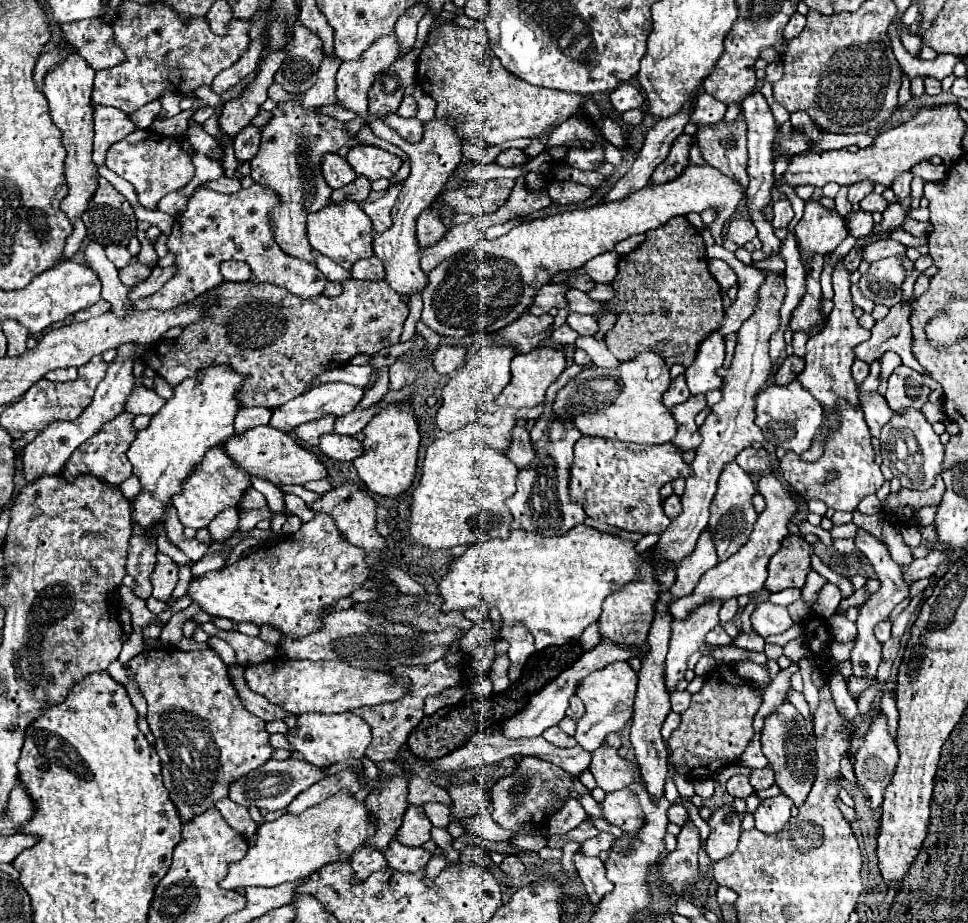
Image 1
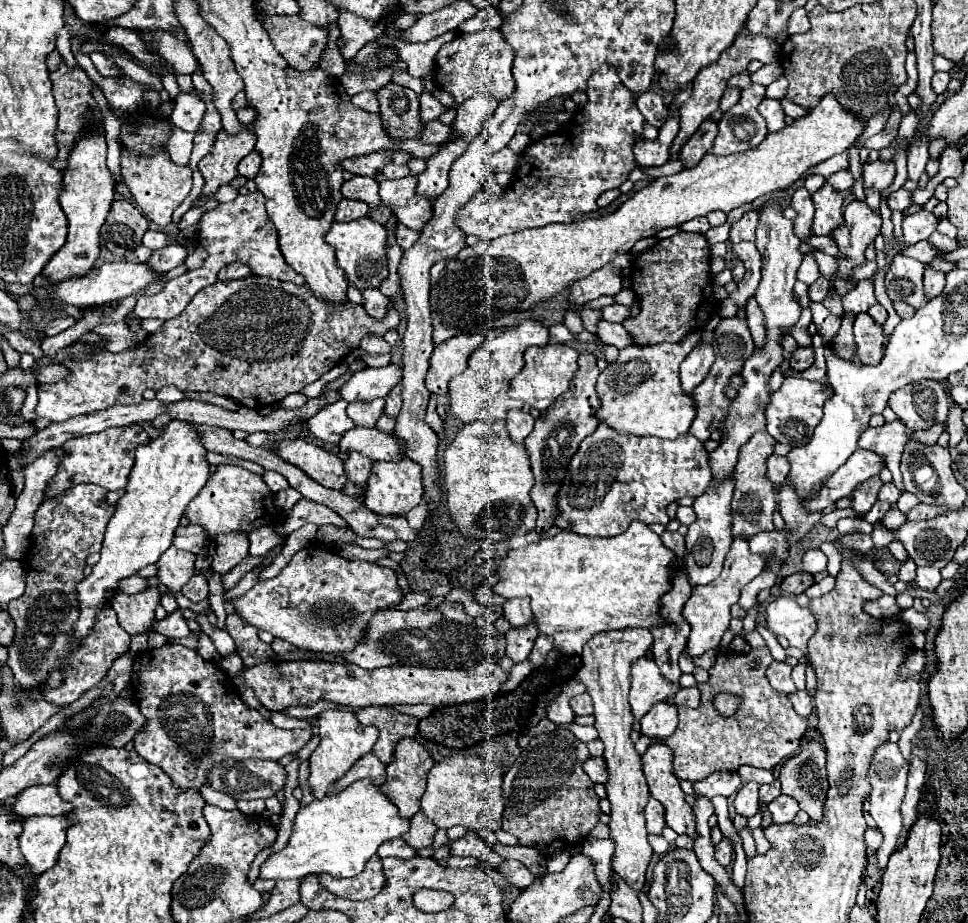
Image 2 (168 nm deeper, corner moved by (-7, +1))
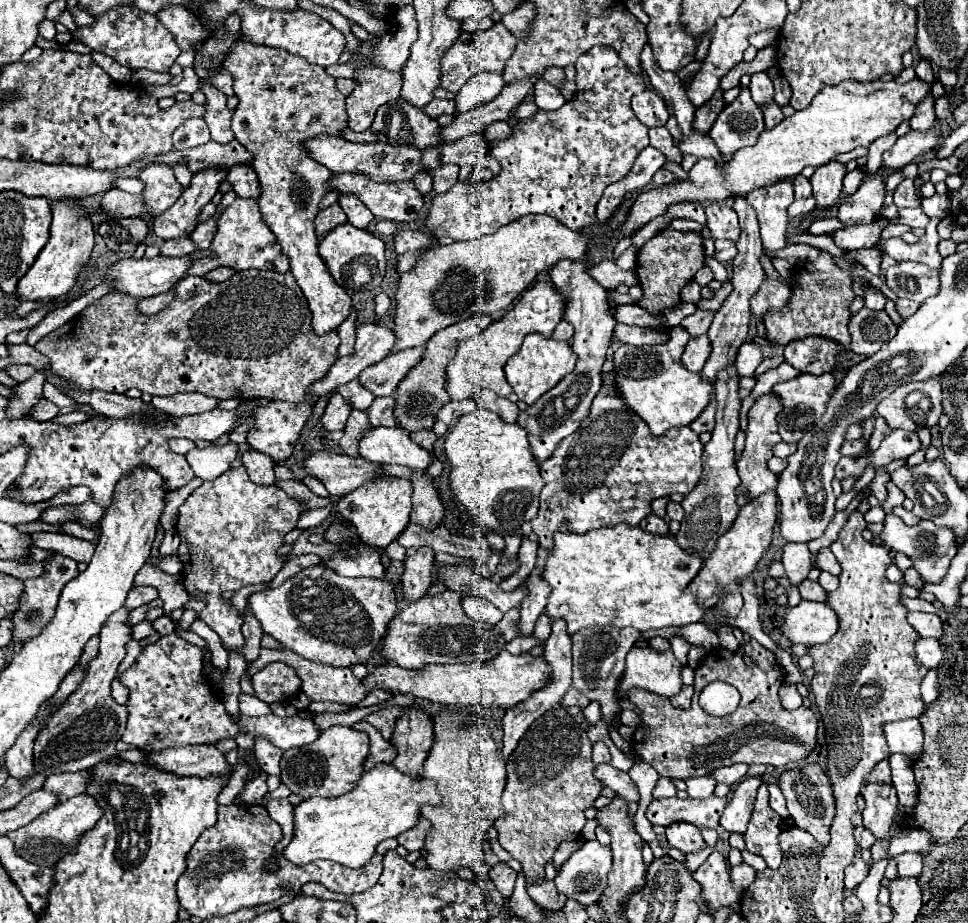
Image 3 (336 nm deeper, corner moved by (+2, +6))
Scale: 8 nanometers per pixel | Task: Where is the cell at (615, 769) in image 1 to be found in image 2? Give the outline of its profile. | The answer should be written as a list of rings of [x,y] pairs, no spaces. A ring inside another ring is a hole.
[[[611,630],[593,636],[581,654],[581,668],[577,670],[579,682],[587,686],[587,692],[595,706],[595,728],[599,730],[599,738],[605,744],[605,762],[609,770],[607,782],[607,800],[611,802],[611,820],[609,820],[609,838],[615,842],[615,854],[611,860],[613,870],[635,890],[639,892],[641,902],[647,896],[641,892],[645,884],[645,872],[651,862],[653,850],[647,842],[647,828],[643,810],[649,800],[649,788],[641,768],[641,756],[635,750],[631,740],[633,730],[633,712],[629,706],[629,686],[631,686],[631,664],[647,654],[653,644],[653,636],[649,630]]]

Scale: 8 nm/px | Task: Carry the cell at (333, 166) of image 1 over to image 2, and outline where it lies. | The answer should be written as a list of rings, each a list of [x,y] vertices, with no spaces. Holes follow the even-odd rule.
[[[353,176],[347,180],[341,188],[343,198],[349,200],[361,200],[369,206],[369,210],[375,210],[379,206],[379,186],[373,178],[363,178],[363,176]]]

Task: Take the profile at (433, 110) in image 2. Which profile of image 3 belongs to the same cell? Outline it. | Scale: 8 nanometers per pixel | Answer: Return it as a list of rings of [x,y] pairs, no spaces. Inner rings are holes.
[[[434,99],[434,101],[430,101],[428,105],[424,105],[422,113],[426,113],[426,115],[432,117],[432,119],[436,119],[436,117],[442,115],[442,113],[450,113],[450,115],[454,115],[454,101]]]

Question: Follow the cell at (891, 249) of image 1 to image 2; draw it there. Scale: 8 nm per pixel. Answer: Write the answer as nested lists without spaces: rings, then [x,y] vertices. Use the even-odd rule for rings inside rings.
[[[923,240],[923,242],[917,242],[917,244],[909,246],[907,250],[903,250],[903,254],[909,256],[909,258],[919,260],[919,262],[923,262],[923,264],[929,264],[929,262],[937,260],[939,256],[943,256],[945,252],[939,250],[939,248],[935,248],[929,240]]]

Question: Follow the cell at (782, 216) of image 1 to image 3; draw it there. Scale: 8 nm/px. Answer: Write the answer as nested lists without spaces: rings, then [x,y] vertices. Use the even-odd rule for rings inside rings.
[[[796,175],[794,177],[794,197],[796,199],[806,199],[812,195],[812,187],[810,187],[810,181],[802,175]]]

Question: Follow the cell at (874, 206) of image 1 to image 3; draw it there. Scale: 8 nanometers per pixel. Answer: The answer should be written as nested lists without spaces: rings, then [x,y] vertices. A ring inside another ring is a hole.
[[[911,162],[904,167],[904,181],[894,191],[894,205],[896,207],[920,207],[920,199],[916,195],[914,177],[918,175],[918,162]]]

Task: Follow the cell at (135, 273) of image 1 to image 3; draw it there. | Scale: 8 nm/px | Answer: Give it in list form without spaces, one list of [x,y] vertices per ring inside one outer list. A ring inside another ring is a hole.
[[[188,237],[168,239],[160,247],[160,255],[164,255],[164,257],[186,257],[192,251],[196,251],[196,247],[194,247],[194,243]]]

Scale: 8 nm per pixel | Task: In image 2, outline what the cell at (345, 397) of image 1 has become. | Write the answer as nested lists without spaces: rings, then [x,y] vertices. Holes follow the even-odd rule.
[[[389,364],[385,368],[365,368],[353,374],[341,386],[341,398],[347,402],[367,402],[375,398],[385,398],[393,386],[403,378],[401,364]]]

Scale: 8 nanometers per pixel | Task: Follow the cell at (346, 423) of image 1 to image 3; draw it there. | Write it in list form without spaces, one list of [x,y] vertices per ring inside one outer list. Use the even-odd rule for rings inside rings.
[[[352,379],[350,383],[346,383],[346,385],[342,385],[340,389],[338,389],[338,393],[344,397],[344,401],[352,407],[352,409],[368,409],[370,405],[372,405],[372,401],[374,401],[374,395],[368,391],[368,389],[364,389],[360,383],[358,383],[358,379]]]

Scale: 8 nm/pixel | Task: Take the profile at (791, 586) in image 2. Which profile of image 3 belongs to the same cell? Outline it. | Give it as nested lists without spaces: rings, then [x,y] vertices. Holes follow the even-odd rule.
[[[806,579],[798,585],[798,589],[800,589],[802,599],[810,599],[810,601],[824,601],[826,599],[826,591],[816,581]]]

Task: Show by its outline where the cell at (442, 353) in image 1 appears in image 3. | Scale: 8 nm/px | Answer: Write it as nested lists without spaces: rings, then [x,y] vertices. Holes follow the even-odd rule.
[[[474,315],[466,321],[460,321],[456,325],[450,325],[446,329],[440,329],[440,333],[434,333],[434,337],[426,343],[426,353],[424,357],[418,361],[418,365],[414,365],[410,369],[410,373],[400,381],[400,385],[394,391],[396,397],[396,407],[394,407],[394,415],[400,427],[404,427],[406,431],[416,431],[416,429],[424,429],[424,427],[432,427],[438,409],[450,401],[446,389],[444,389],[444,369],[446,365],[452,361],[452,357],[456,355],[456,347],[462,339],[470,339],[474,335],[478,335],[480,331],[484,331],[488,325],[492,323],[490,315]]]

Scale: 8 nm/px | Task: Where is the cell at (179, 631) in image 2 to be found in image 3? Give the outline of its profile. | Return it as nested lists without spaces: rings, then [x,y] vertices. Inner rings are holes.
[[[140,621],[140,623],[136,623],[134,625],[134,629],[132,629],[132,637],[134,639],[144,639],[144,637],[150,637],[154,633],[154,629],[152,629],[152,623],[150,621]]]

